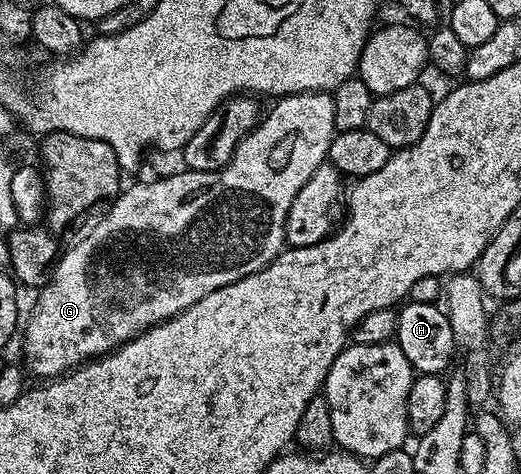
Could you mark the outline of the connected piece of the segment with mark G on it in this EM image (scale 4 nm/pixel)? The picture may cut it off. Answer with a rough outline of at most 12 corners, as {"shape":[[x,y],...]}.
{"shape":[[327,91],[221,171],[136,183],[23,324],[55,379],[267,267],[328,157]]}

